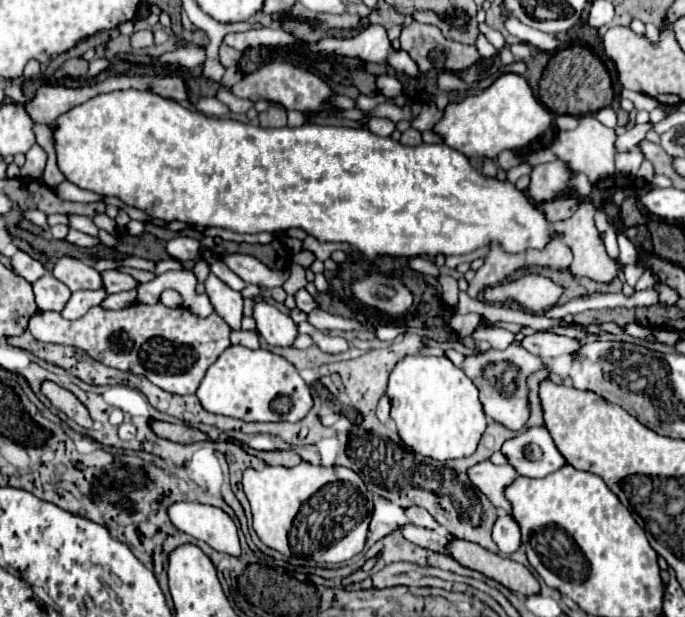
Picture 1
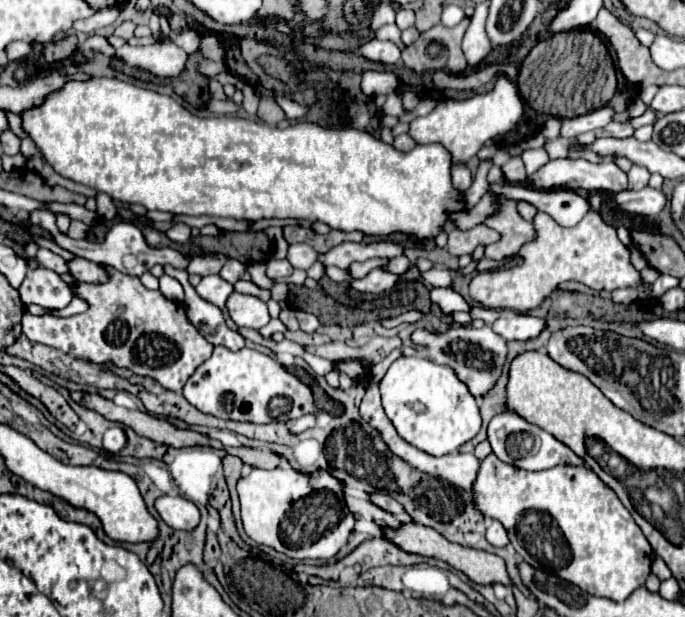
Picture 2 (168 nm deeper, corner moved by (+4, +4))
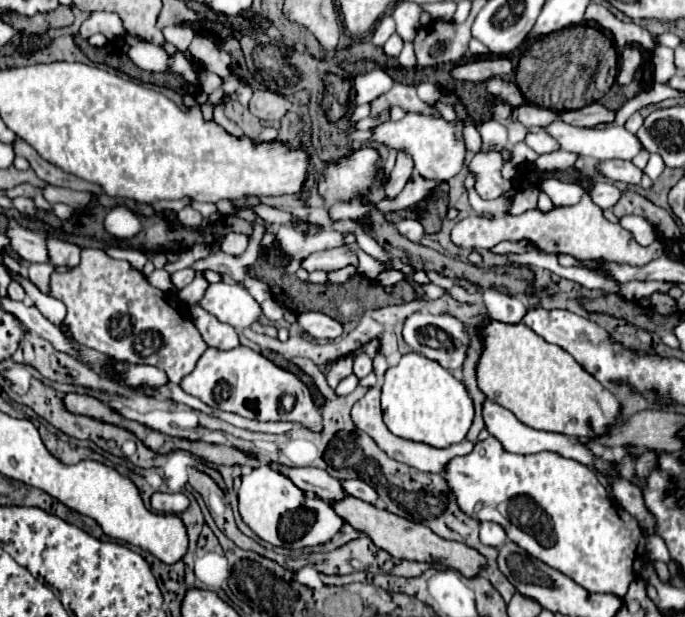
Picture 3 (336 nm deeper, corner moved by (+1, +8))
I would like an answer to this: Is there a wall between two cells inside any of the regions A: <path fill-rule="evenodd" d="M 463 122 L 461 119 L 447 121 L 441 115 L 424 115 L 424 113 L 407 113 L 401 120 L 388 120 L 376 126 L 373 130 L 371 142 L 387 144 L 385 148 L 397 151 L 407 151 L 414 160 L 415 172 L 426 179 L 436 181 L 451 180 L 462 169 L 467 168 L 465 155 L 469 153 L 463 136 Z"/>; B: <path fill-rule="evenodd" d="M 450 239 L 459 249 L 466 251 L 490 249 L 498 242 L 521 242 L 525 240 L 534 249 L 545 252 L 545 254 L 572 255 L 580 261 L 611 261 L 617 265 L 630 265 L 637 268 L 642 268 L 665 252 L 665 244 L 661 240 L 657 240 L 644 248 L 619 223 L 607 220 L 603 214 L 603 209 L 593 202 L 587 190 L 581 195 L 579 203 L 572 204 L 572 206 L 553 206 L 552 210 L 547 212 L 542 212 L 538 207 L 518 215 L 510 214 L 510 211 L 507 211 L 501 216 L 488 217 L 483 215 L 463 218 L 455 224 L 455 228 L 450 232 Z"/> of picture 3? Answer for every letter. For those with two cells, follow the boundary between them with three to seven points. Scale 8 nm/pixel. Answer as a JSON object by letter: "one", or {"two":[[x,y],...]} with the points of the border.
{"A":"one","B":"one"}

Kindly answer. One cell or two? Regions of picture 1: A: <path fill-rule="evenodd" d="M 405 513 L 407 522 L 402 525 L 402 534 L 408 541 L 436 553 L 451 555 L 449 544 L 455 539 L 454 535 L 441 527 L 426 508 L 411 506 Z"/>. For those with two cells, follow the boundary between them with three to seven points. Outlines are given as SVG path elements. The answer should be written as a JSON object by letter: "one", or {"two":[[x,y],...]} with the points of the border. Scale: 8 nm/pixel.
{"A":{"two":[[407,521],[430,529],[440,527]]}}

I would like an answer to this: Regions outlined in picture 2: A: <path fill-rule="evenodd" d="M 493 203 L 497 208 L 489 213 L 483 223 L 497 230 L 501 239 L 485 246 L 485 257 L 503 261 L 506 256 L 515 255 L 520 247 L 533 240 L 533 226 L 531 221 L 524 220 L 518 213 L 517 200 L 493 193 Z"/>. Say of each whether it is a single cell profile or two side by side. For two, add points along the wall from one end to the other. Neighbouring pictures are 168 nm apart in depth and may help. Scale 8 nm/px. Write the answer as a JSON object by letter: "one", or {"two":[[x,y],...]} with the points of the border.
{"A":"one"}

